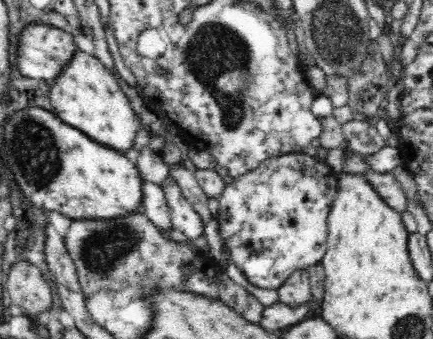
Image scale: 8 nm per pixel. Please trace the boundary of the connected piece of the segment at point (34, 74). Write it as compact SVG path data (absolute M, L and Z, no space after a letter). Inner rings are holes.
M28 21L19 34L17 48L17 69L18 73L32 80L56 80L64 65L72 59L76 51L76 42L79 41L72 33L52 25L44 25L42 21L35 24Z

